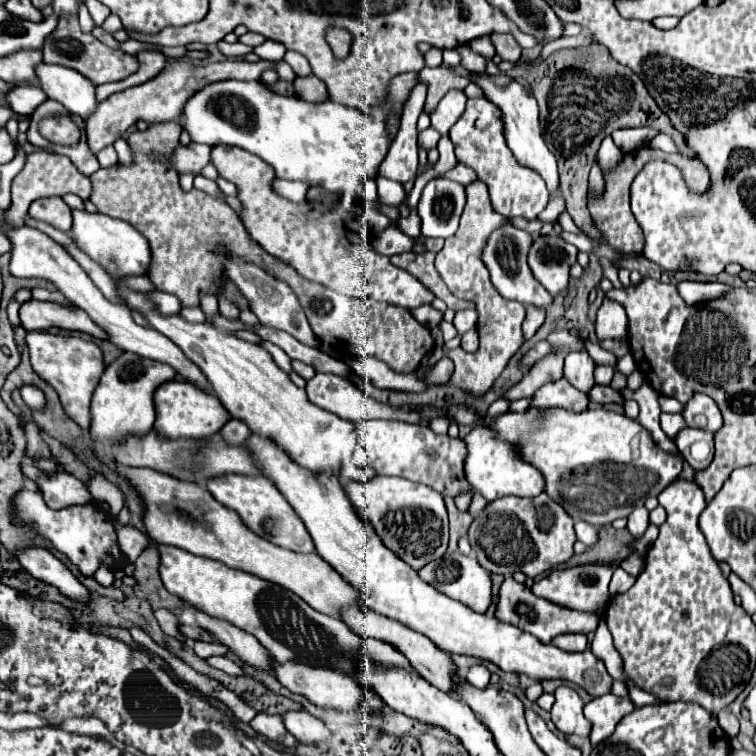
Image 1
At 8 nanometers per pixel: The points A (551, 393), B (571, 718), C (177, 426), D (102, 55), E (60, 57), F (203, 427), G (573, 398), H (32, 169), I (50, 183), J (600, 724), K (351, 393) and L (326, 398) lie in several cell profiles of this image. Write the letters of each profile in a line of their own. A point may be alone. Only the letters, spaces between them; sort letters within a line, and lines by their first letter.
A G
B
C F
D E
H I
J
K L

